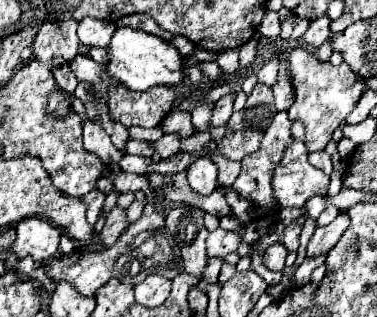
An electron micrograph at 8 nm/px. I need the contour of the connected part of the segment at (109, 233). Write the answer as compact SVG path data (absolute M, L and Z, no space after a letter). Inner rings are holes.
M112 208L112 212L108 214L106 218L106 224L100 232L100 240L102 240L102 246L110 248L116 238L122 234L122 230L126 228L126 210L120 210L120 208Z

